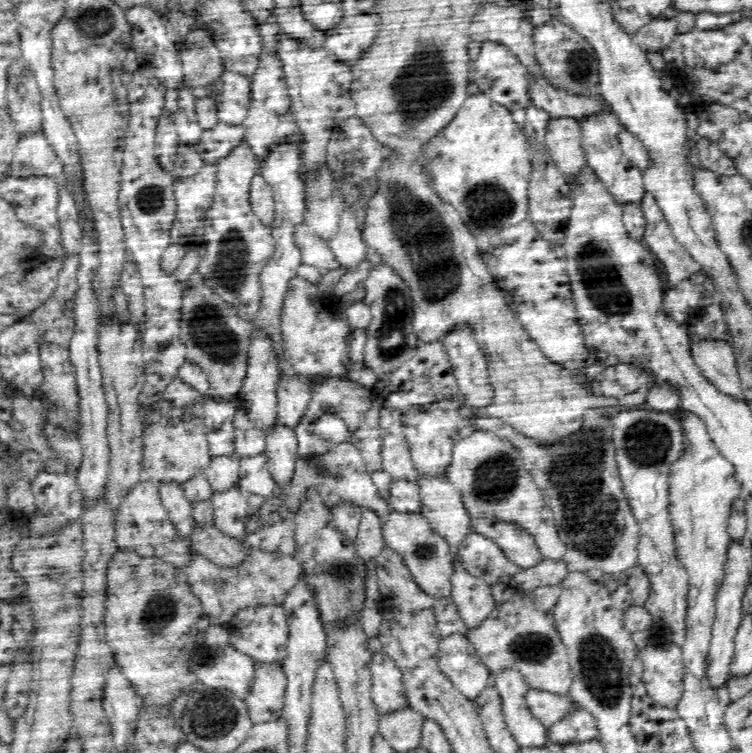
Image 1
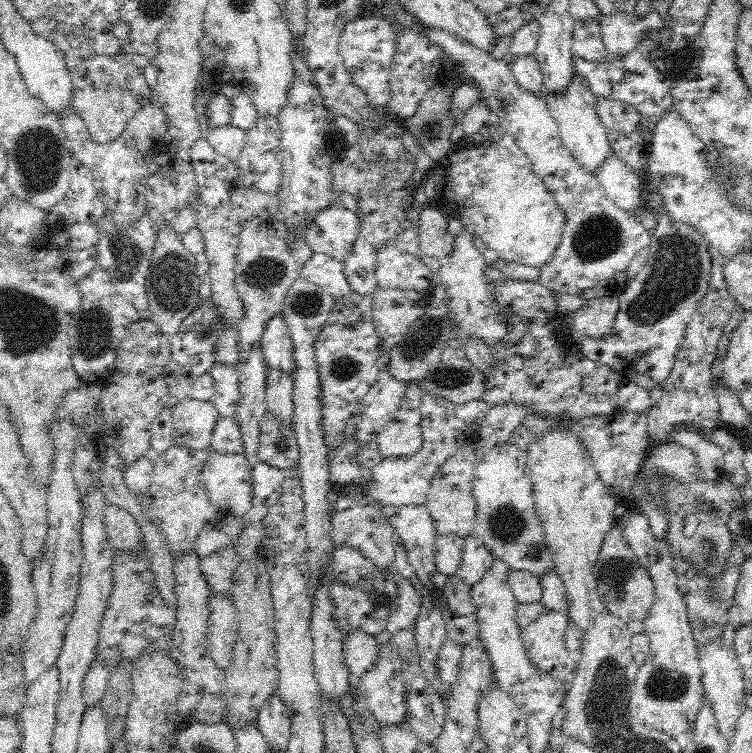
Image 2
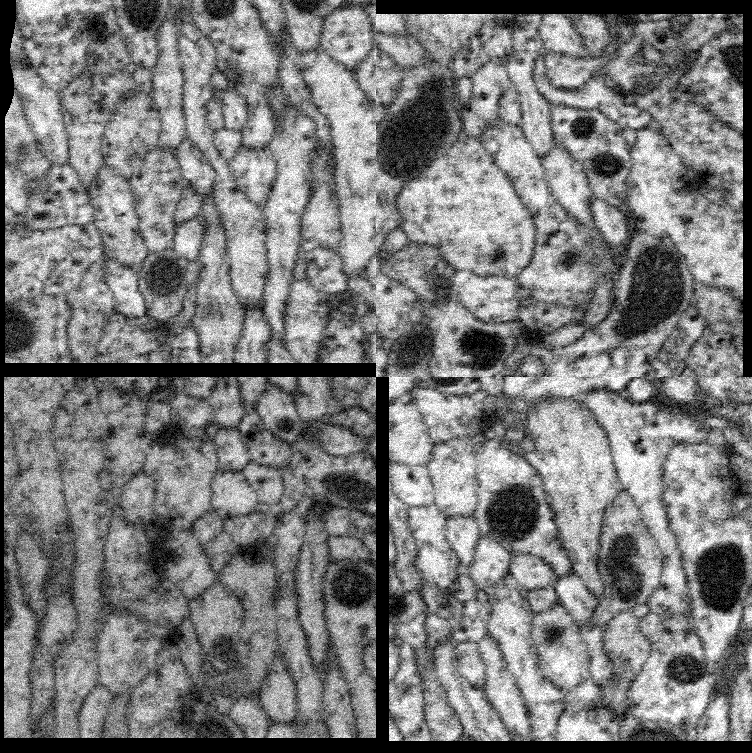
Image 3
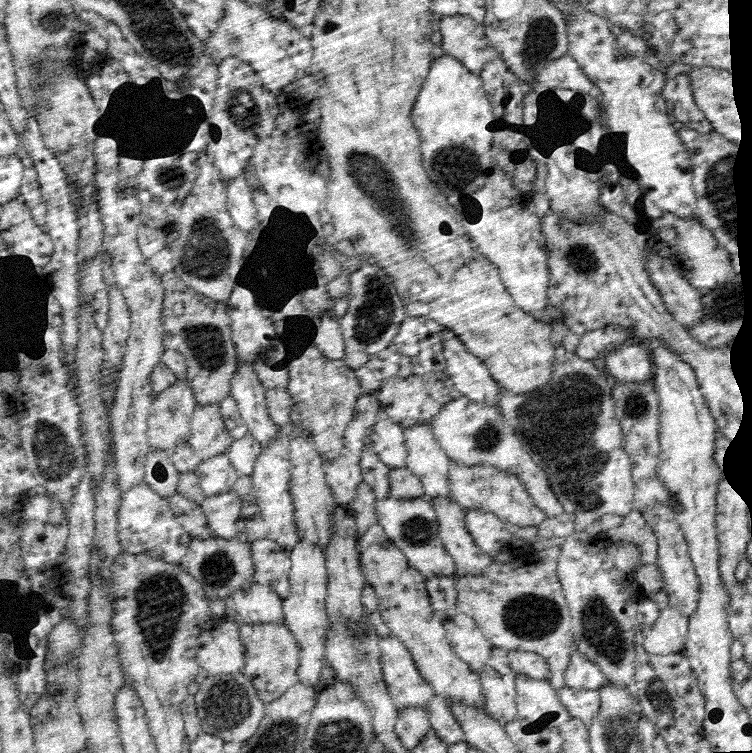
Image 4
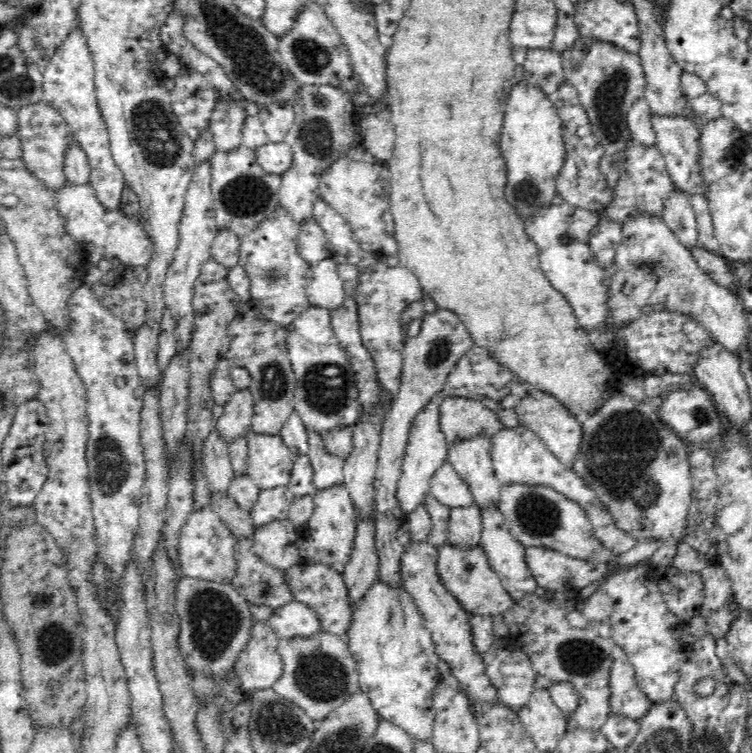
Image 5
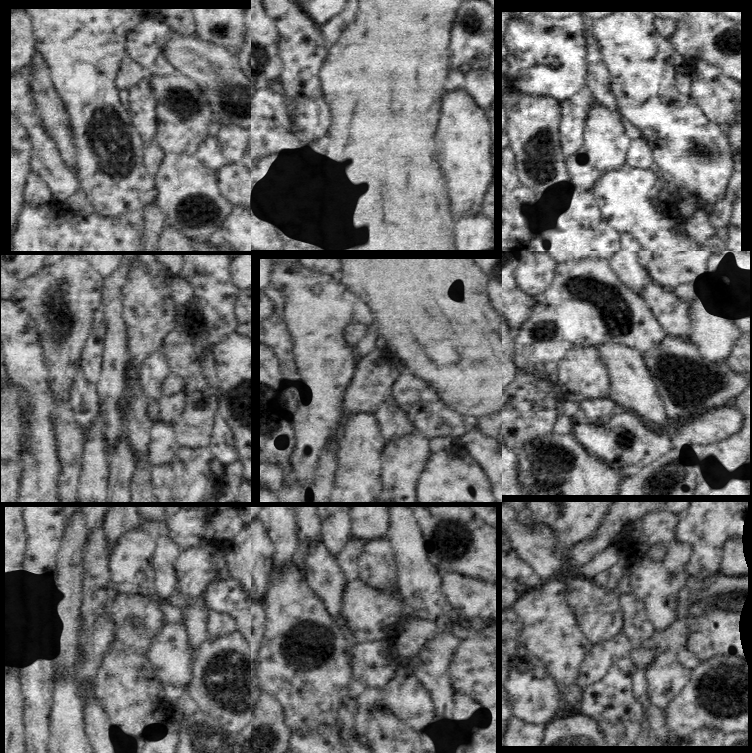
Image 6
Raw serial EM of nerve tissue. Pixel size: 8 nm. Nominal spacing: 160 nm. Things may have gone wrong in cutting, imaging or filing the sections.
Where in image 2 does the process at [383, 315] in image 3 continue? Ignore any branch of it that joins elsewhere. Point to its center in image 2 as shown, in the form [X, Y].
[395, 270]

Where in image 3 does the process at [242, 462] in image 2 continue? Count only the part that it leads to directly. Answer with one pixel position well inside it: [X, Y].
[232, 496]

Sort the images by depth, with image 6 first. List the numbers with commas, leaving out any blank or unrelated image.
6, 5, 4, 1, 3, 2

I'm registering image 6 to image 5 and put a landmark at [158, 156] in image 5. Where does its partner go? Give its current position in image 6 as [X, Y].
[110, 164]

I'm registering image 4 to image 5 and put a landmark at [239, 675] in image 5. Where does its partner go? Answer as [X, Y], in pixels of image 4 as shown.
[195, 656]

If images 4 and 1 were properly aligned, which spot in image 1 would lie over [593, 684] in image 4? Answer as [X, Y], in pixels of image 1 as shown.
[589, 723]

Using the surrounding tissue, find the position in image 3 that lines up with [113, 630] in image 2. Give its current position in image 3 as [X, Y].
[113, 632]

